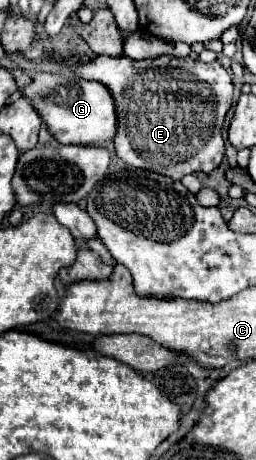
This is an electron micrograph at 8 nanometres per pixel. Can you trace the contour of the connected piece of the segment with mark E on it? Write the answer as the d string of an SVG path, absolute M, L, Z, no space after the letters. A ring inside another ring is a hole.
M95 57L93 65L81 65L77 75L83 79L99 81L111 89L117 103L119 115L119 131L113 139L117 157L131 167L147 169L175 181L183 179L189 173L211 173L225 155L223 141L223 123L225 115L233 103L233 79L221 67L219 61L203 63L199 59L111 59L111 57Z

